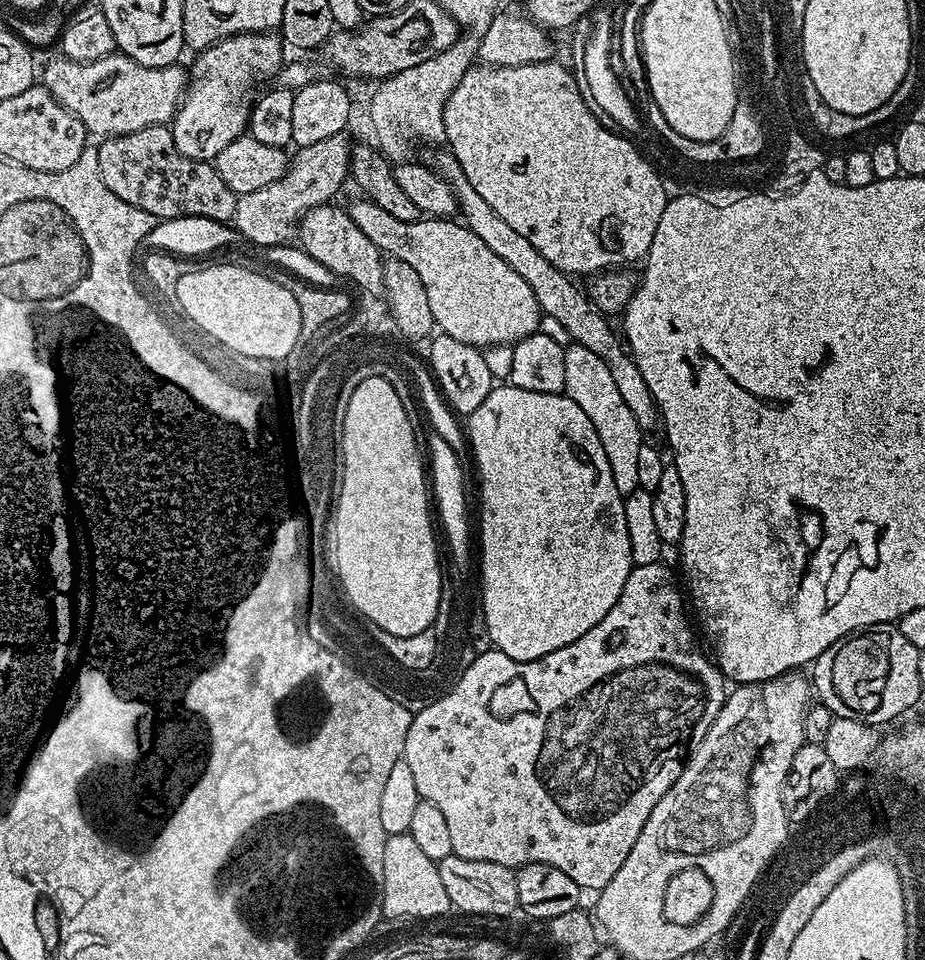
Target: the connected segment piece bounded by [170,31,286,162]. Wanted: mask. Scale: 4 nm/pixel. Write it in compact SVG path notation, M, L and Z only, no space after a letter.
M275 31L243 32L203 49L192 64L192 72L190 68L180 106L170 121L178 154L212 162L230 142L245 135L254 103L252 91L280 71L286 60L284 52L285 45Z

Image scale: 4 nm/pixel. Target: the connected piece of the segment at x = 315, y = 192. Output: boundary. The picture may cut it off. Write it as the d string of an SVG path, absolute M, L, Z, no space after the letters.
M343 131L323 142L314 142L314 146L296 148L286 173L286 184L292 188L284 188L285 181L279 180L270 182L270 186L262 186L262 190L237 196L234 221L236 231L251 244L269 248L288 244L297 235L298 225L304 215L315 207L327 205L333 199L331 196L343 186L344 179L349 179L354 140L348 135L347 131Z

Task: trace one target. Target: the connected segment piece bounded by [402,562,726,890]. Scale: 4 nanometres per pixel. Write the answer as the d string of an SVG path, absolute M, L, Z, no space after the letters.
M664 562L635 565L610 614L606 614L606 618L602 618L594 630L586 630L578 642L570 642L570 646L562 646L537 660L515 660L499 650L491 651L481 651L440 700L413 715L402 759L414 774L414 786L418 786L421 800L442 810L446 827L450 829L452 855L498 862L513 870L519 870L525 864L549 864L562 870L562 874L570 874L581 890L605 888L614 874L622 870L626 858L630 858L630 850L634 850L634 842L638 842L638 834L642 834L642 826L646 826L646 818L650 818L654 806L658 806L670 786L678 782L693 748L706 738L724 704L724 675L709 657L708 660L704 657L703 650L696 645L696 636L684 613L684 600L680 597L676 576Z

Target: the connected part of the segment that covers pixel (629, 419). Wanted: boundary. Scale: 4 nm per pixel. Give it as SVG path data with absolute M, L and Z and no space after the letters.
M569 343L564 350L564 365L566 366L566 382L564 383L564 392L578 406L582 406L584 413L594 422L594 430L598 430L598 438L602 442L602 450L606 450L606 458L610 462L610 474L614 474L614 486L623 496L629 496L636 488L640 487L638 482L638 450L642 443L642 431L634 420L634 414L630 412L626 401L621 397L617 383L614 382L611 370L594 354L594 350L586 350L586 346L581 344Z

